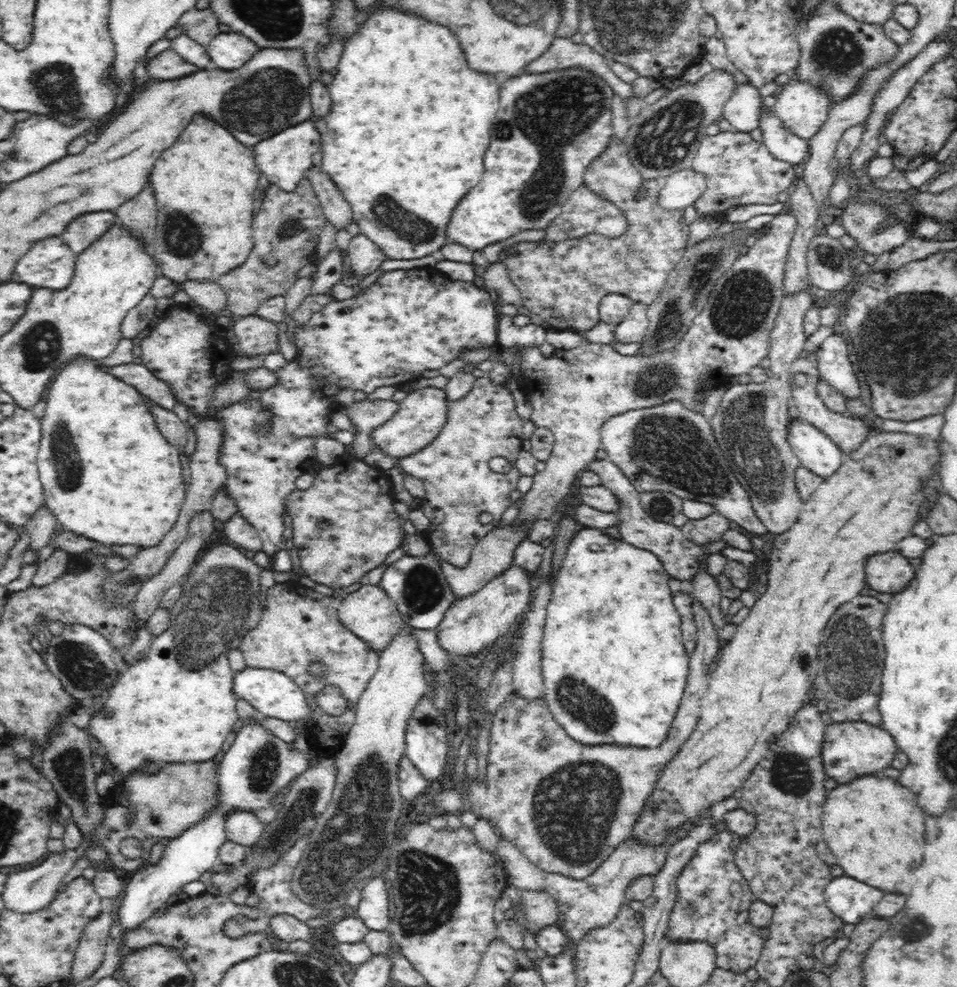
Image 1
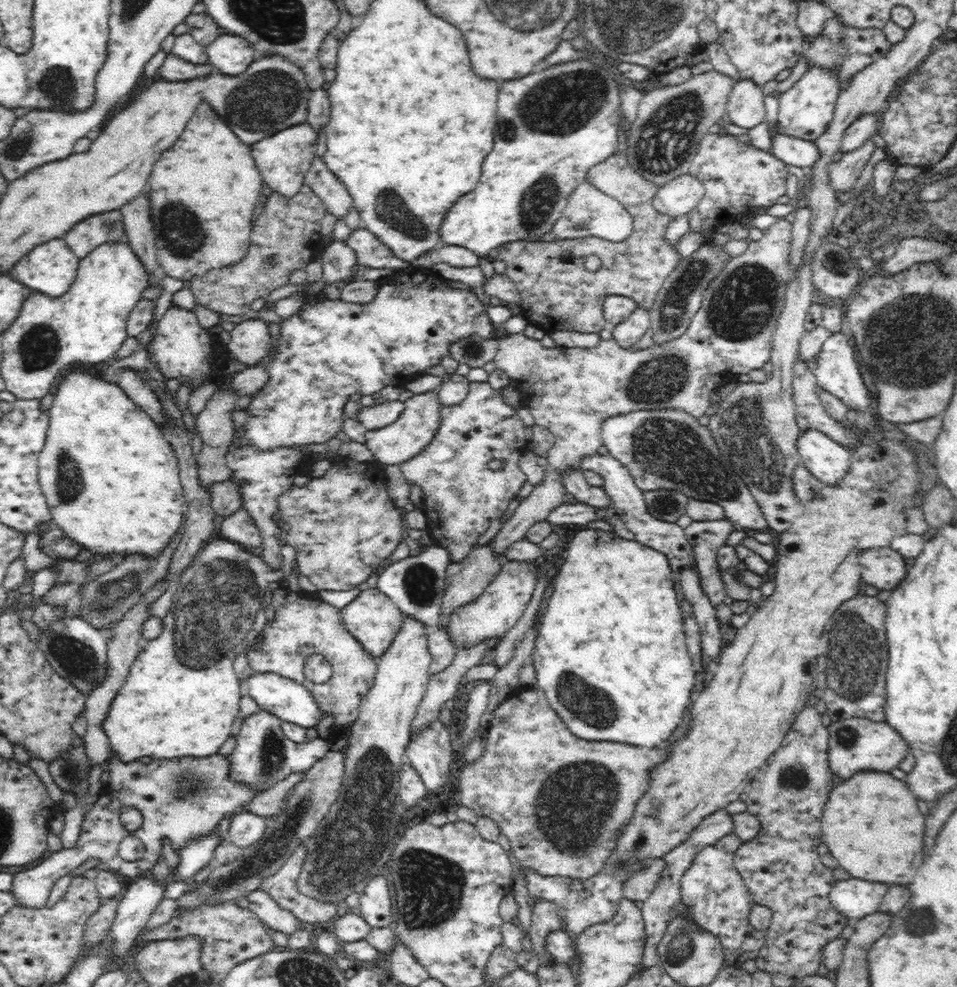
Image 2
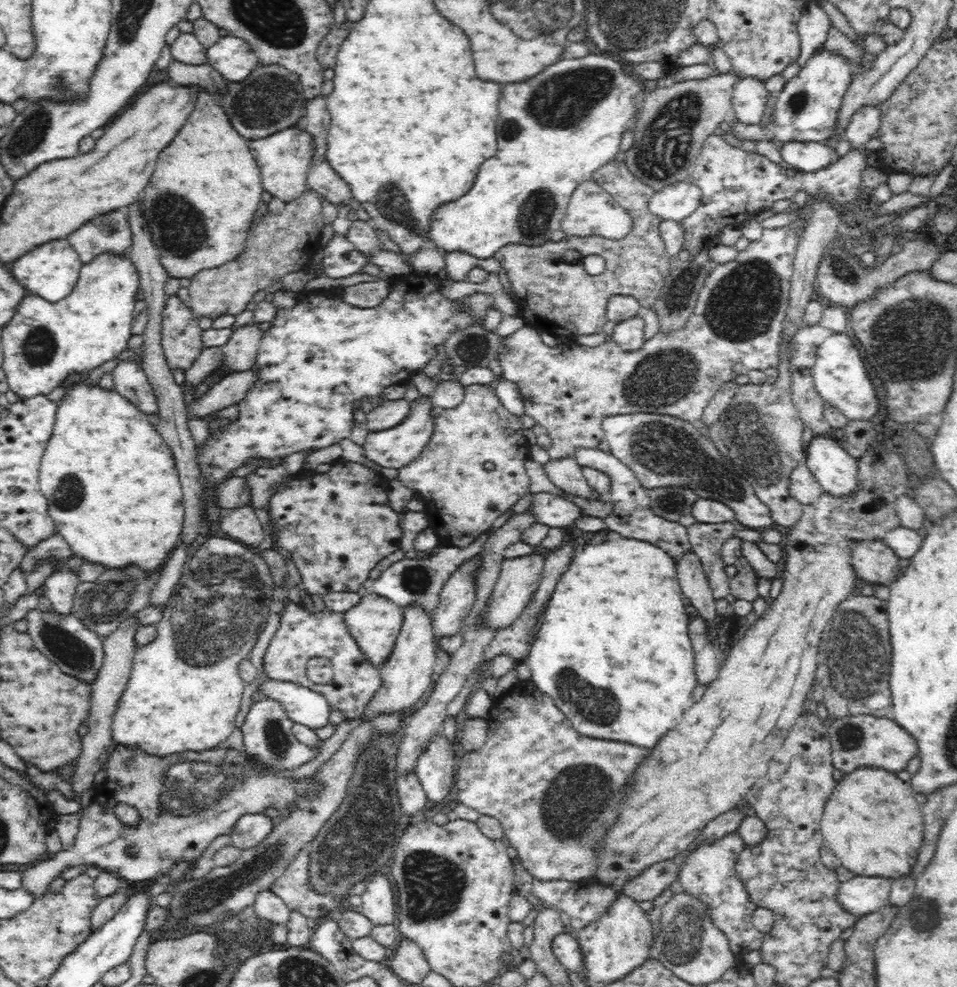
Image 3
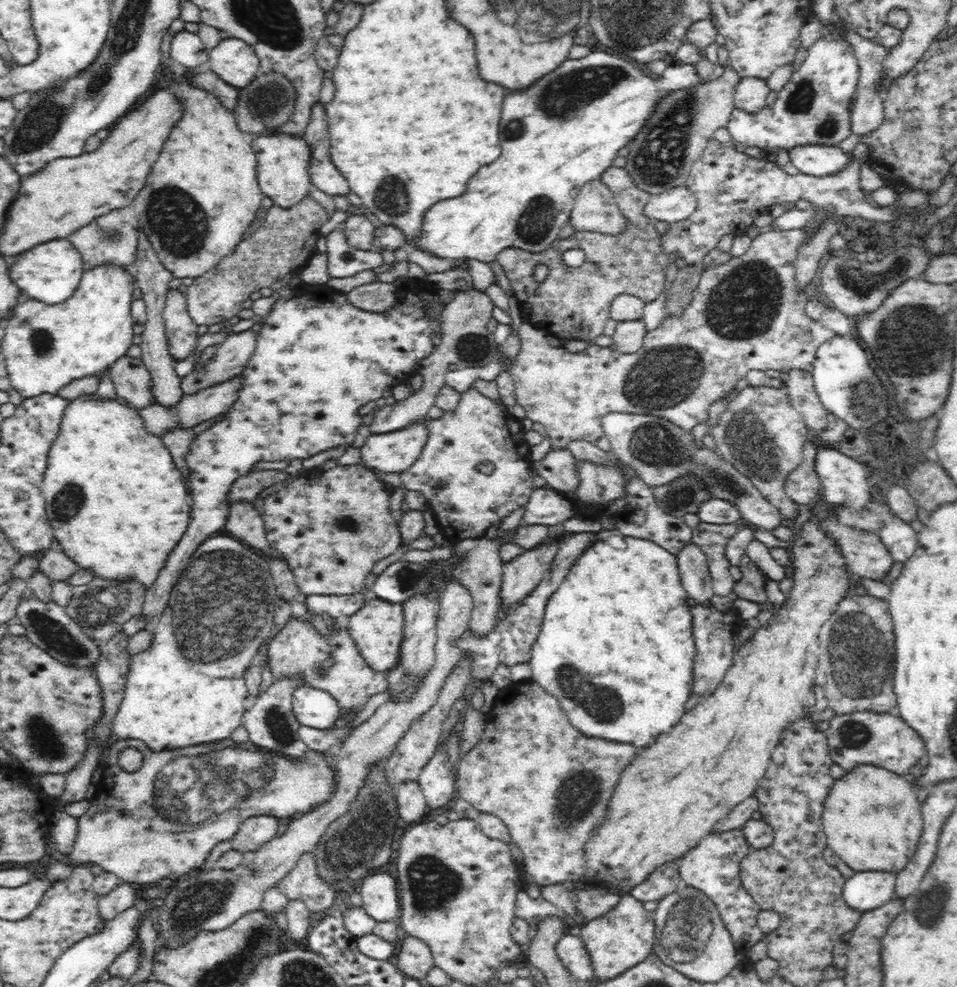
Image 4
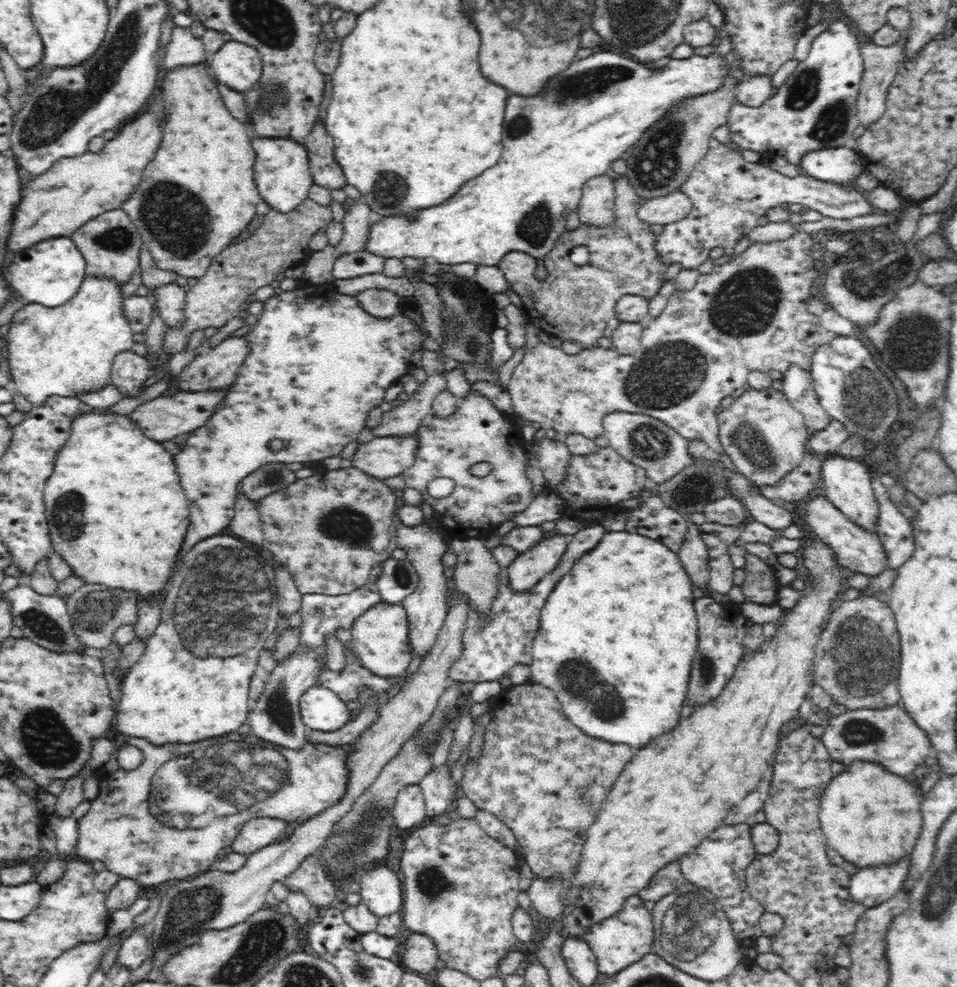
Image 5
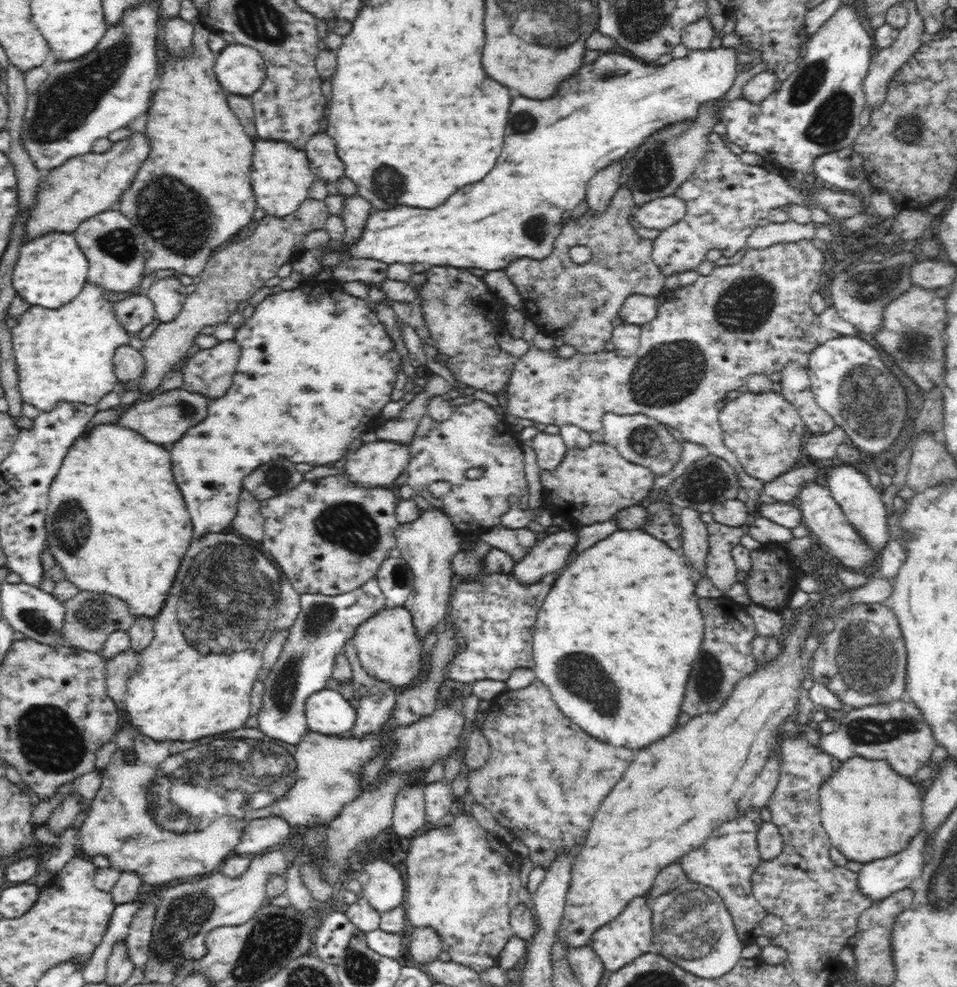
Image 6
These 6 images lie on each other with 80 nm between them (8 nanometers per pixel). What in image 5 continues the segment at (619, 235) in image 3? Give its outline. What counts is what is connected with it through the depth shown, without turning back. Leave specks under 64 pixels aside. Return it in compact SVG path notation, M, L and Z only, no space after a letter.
M612 173L596 176L586 181L577 206L581 224L589 224L595 229L606 231L614 222L615 186Z

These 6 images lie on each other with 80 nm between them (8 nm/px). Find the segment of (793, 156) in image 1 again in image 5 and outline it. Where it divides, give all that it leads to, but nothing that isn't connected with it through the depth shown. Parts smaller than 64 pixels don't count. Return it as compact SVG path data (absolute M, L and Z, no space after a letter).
M852 145L828 150L818 150L816 152L806 152L801 158L801 164L798 166L800 172L824 181L832 183L846 184L852 181L856 184L856 179L865 171L861 155Z

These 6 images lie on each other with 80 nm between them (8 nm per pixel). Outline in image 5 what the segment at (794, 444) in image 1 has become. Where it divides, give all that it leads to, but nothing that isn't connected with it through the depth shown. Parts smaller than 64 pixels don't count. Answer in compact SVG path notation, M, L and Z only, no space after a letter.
M828 455L828 458L821 462L821 486L825 497L852 522L866 531L876 533L879 504L871 485L873 472L873 467L864 459Z

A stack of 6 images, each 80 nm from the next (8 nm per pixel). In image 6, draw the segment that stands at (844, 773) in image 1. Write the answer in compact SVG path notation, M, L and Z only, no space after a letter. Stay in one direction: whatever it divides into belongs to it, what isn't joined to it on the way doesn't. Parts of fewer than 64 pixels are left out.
M903 698L860 707L835 720L837 727L829 734L822 733L819 746L840 762L846 762L852 756L885 760L903 777L910 777L923 766L931 765L930 757L937 742L919 708L911 700Z

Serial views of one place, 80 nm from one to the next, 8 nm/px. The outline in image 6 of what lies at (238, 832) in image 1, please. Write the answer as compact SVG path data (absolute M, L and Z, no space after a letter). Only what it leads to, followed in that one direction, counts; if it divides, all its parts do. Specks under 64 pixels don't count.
M280 817L252 819L244 825L242 837L235 846L238 855L253 856L280 844L284 838L290 838L290 824Z

